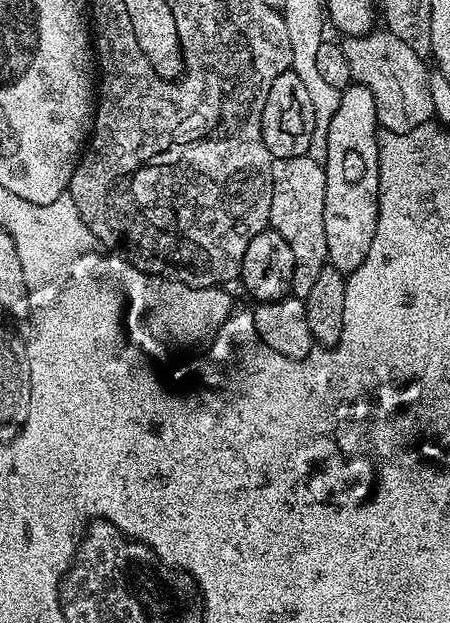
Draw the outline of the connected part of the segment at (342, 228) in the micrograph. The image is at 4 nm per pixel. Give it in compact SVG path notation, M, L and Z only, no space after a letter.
M351 84L349 89L342 90L340 107L336 107L336 115L326 128L326 152L324 154L326 171L326 190L324 191L324 235L328 239L327 262L340 272L349 275L364 263L364 255L368 255L368 247L372 247L372 239L376 236L378 222L378 195L380 192L380 126L376 115L376 99L372 99L372 91L362 85Z

